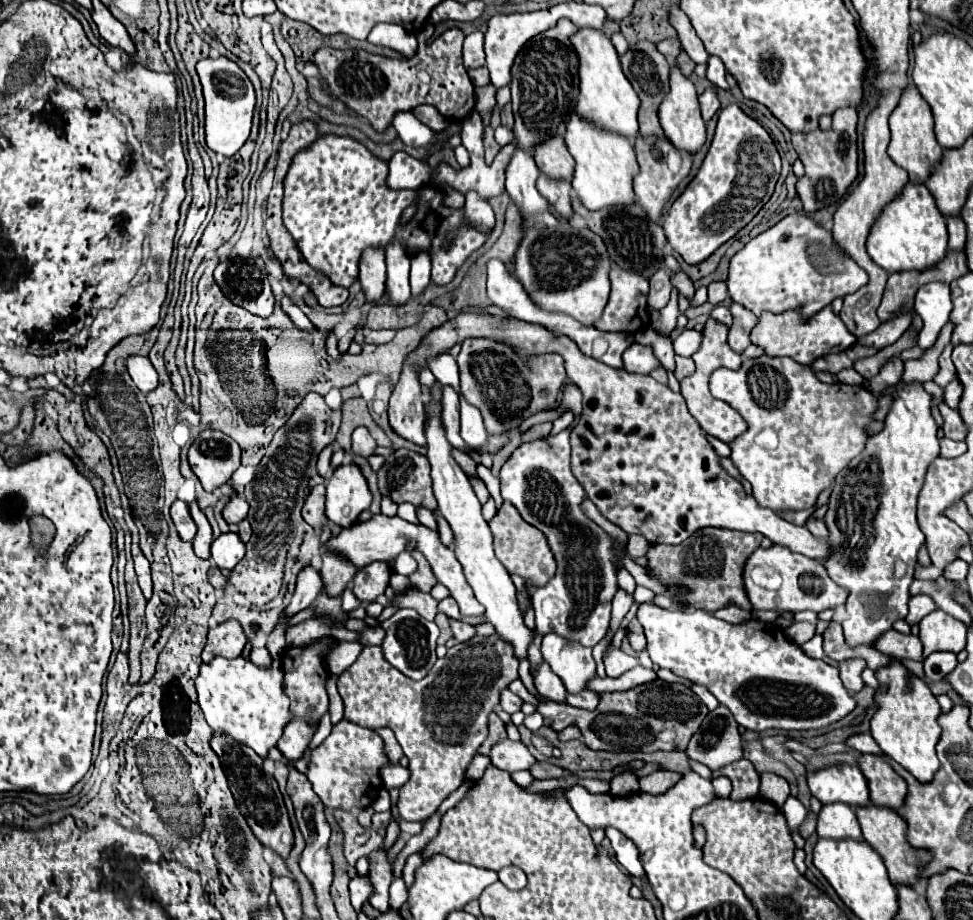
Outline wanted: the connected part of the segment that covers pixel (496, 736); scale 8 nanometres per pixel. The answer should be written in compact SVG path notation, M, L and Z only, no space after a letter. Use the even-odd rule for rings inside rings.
M490 714L490 726L488 726L488 736L486 736L486 742L478 748L478 754L488 754L490 752L490 748L496 744L496 742L500 742L500 740L504 740L506 738L506 726L504 726L504 722L496 716L496 714Z

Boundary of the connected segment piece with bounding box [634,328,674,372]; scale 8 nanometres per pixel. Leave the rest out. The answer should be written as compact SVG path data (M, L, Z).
M644 328L634 334L634 342L648 342L660 362L660 366L668 372L674 372L674 350L672 350L672 340L654 332L652 328Z

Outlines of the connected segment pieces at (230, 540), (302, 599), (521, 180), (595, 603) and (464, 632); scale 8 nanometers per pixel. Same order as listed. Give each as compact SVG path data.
M228 532L228 534L220 534L214 542L212 542L212 560L220 566L220 568L228 568L232 570L242 558L244 558L244 544L240 540L238 534Z
M312 566L304 568L304 570L298 574L296 592L294 592L290 604L282 610L280 618L292 618L292 616L298 614L300 610L308 608L308 606L316 600L316 596L318 596L320 592L322 592L322 578L320 578L320 574L318 574Z
M516 148L506 170L506 192L524 214L524 240L516 252L514 274L540 308L548 312L564 312L590 326L602 316L608 302L610 258L606 246L592 230L574 228L564 220L556 220L548 212L546 198L542 198L536 190L538 176L540 170L534 156Z
M568 430L560 432L558 436L548 436L542 440L534 440L528 444L518 446L512 456L504 462L500 468L500 484L502 484L502 498L516 506L518 514L532 524L534 528L542 530L546 534L548 546L556 560L556 574L554 578L538 588L534 592L536 602L536 632L548 634L554 632L566 640L576 640L582 646L596 646L608 632L610 626L610 610L612 610L612 598L618 590L616 570L624 568L622 560L616 556L614 542L610 534L606 534L596 522L592 522L580 508L580 504L586 498L584 488L578 484L574 474L570 472L570 442L568 442Z
M450 620L450 626L452 626L454 638L456 638L458 642L466 642L466 640L470 640L472 636L476 636L476 628L474 628L474 626L470 626L470 624L464 624L464 622Z

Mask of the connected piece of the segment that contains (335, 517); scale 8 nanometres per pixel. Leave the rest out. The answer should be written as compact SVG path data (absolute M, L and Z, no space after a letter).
M340 466L326 486L326 518L332 524L350 528L362 510L368 510L372 494L358 466Z

